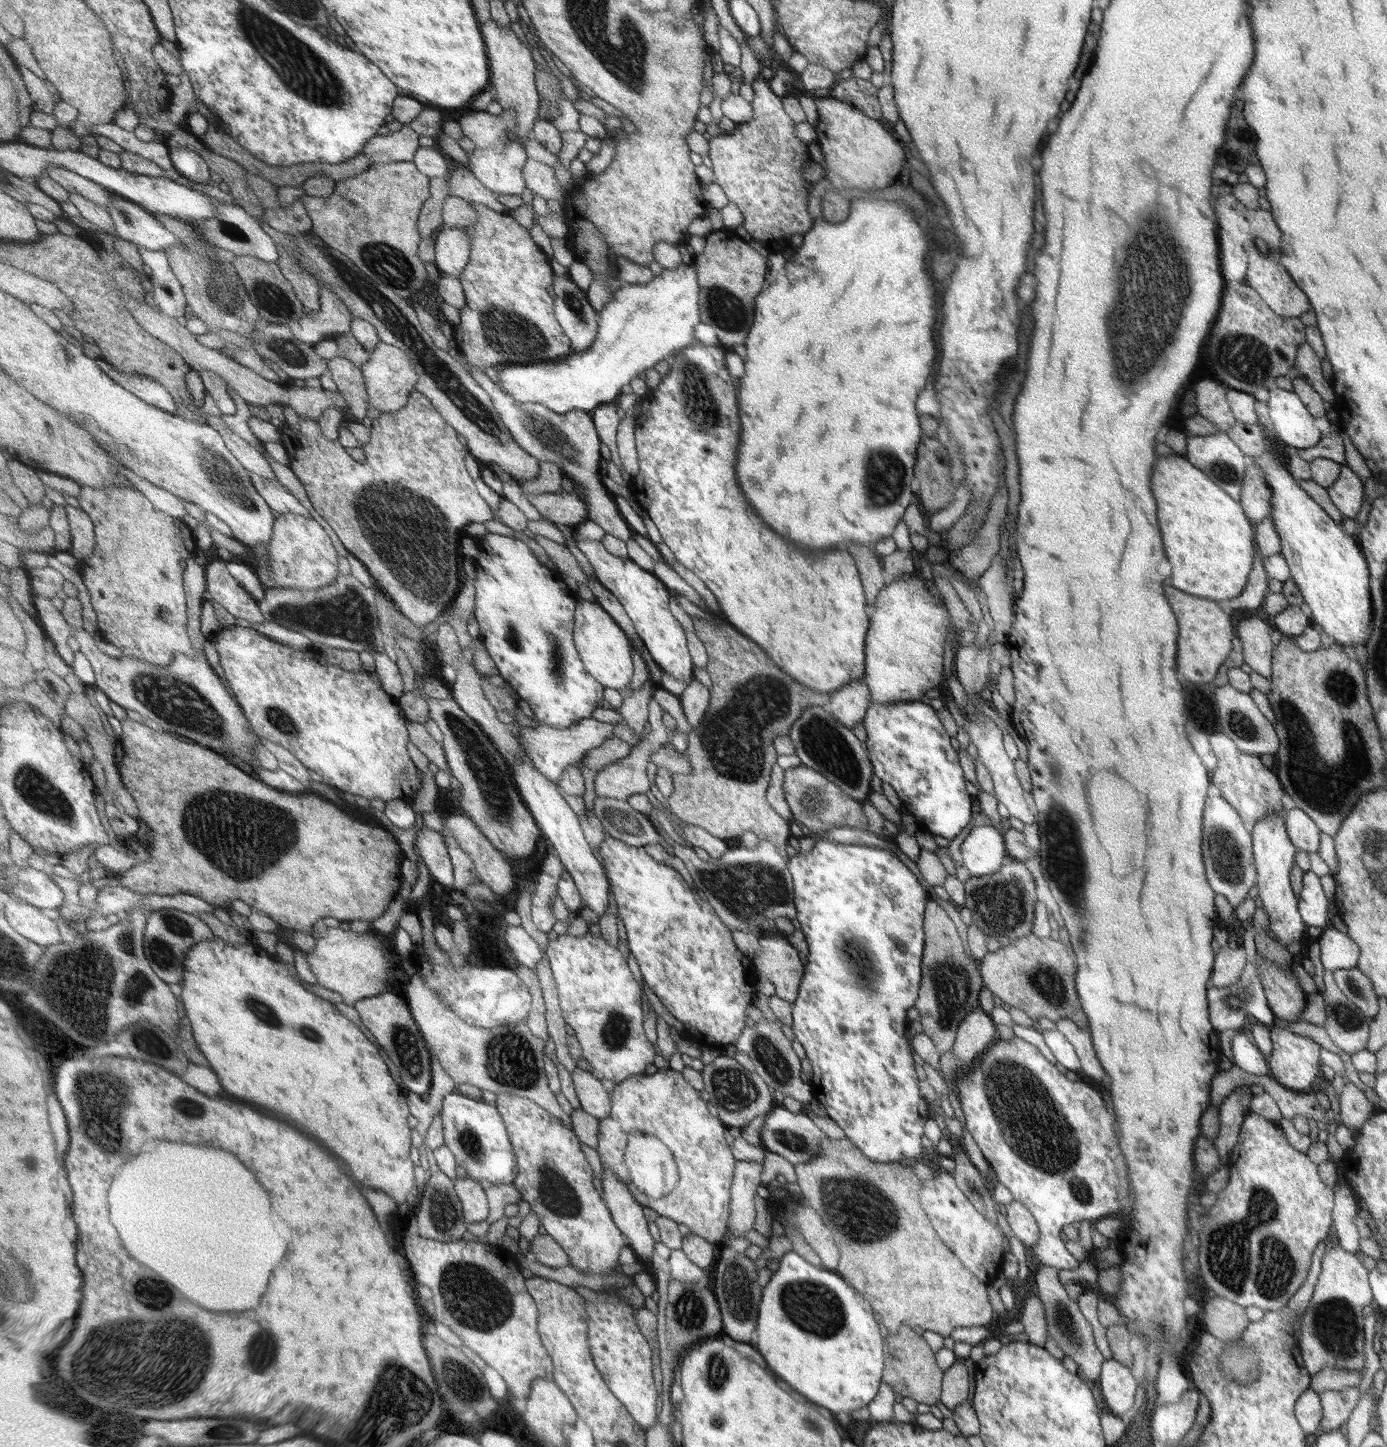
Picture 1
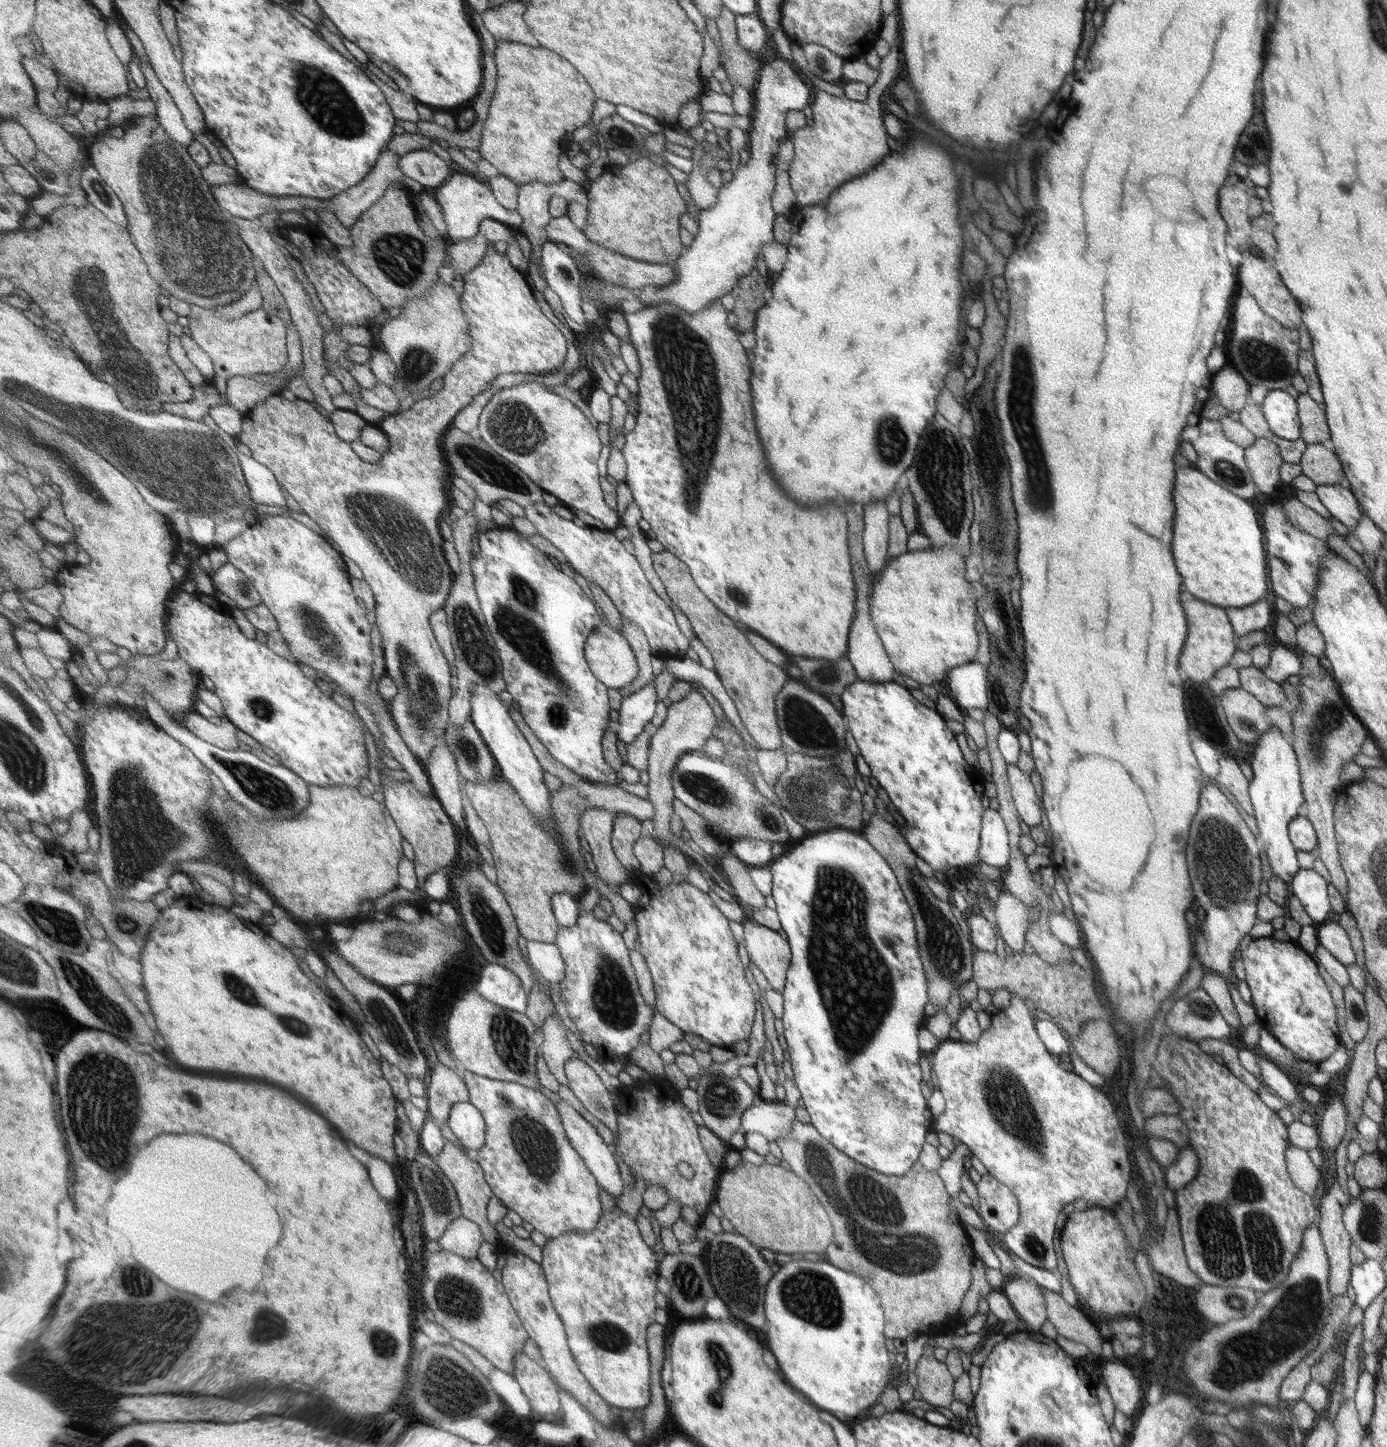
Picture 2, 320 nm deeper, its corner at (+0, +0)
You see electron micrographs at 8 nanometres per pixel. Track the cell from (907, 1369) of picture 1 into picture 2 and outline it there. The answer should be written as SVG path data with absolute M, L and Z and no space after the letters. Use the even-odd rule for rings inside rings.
M922 1354L916 1362L917 1387L933 1408L945 1411L953 1400L953 1376L932 1354Z

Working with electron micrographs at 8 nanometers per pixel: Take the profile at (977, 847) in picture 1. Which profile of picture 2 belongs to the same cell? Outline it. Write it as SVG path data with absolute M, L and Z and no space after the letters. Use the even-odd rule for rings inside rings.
M995 810L983 811L982 841L979 861L993 868L1003 868L1009 860L1008 833L1002 818Z

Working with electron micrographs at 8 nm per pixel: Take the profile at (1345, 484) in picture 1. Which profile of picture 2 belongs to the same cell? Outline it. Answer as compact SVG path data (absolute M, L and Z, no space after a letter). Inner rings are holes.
M1338 484L1316 485L1314 493L1325 506L1327 512L1347 528L1353 528L1362 517L1358 501L1349 492Z

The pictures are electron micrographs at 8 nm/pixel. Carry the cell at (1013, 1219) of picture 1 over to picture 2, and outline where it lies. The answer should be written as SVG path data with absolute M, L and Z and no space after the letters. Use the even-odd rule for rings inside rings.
M983 1173L974 1185L979 1202L978 1215L984 1224L1004 1234L1013 1228L1020 1216L1014 1191L989 1173Z

